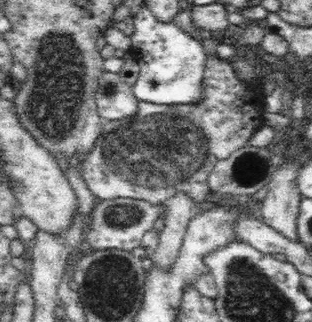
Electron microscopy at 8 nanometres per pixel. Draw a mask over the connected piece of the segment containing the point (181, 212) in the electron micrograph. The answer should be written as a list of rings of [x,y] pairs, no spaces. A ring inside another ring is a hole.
[[[174,196],[165,204],[168,217],[164,222],[164,230],[159,235],[158,248],[150,259],[154,265],[167,271],[177,259],[182,241],[187,230],[188,222],[192,220],[191,211],[195,205],[186,196]]]

